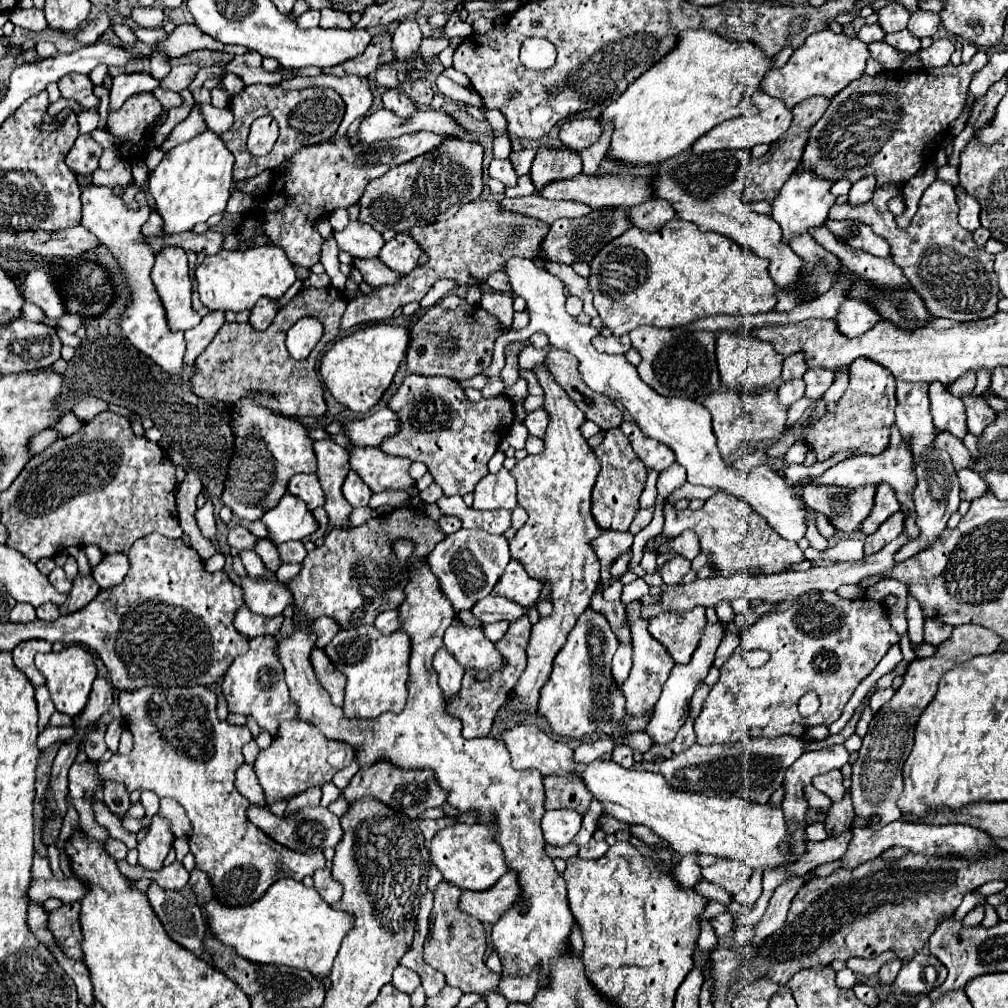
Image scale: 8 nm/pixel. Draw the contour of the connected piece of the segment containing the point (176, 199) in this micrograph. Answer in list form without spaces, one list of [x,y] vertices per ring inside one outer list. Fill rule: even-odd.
[[[210,129],[172,147],[150,175],[150,193],[156,201],[154,211],[162,217],[162,231],[166,235],[192,231],[196,223],[206,221],[214,213],[222,213],[234,183],[232,165],[232,153]]]

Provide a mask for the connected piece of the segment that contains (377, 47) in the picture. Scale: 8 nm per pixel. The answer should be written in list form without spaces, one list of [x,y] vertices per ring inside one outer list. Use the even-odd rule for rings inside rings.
[[[390,33],[372,37],[372,43],[360,57],[354,57],[352,61],[344,61],[342,65],[336,65],[336,67],[328,67],[324,69],[324,73],[326,75],[332,73],[336,77],[344,77],[344,75],[368,77],[372,71],[376,71],[384,63],[392,63],[392,35]]]

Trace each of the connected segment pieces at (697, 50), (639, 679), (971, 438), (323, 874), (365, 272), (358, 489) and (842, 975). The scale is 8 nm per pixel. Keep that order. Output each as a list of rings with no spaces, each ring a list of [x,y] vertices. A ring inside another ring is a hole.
[[[706,29],[680,33],[676,49],[604,109],[602,117],[614,121],[608,155],[626,165],[658,163],[690,149],[712,127],[738,115],[758,113],[752,97],[772,65],[774,57],[762,53],[752,41],[730,41]]]
[[[632,601],[626,605],[626,609],[630,609],[630,619],[632,619],[632,645],[634,645],[634,665],[630,669],[628,679],[622,685],[624,697],[626,697],[626,711],[630,717],[644,717],[650,711],[654,711],[654,705],[660,697],[662,685],[670,675],[670,669],[674,667],[672,657],[668,655],[668,651],[648,633],[648,623],[644,623],[640,619],[640,601]]]
[[[966,435],[964,437],[964,445],[968,447],[968,451],[970,451],[970,455],[972,455],[972,459],[970,459],[970,469],[974,469],[974,465],[976,465],[976,457],[978,457],[978,439],[976,439],[976,435]]]
[[[320,869],[314,873],[314,889],[320,893],[320,897],[324,897],[324,901],[328,903],[336,903],[342,897],[342,887],[340,883],[336,883],[330,875],[328,869]]]
[[[354,259],[352,265],[362,273],[364,283],[368,283],[370,287],[388,285],[388,283],[394,283],[394,281],[402,279],[398,273],[394,273],[392,269],[388,269],[378,259]]]
[[[352,471],[346,475],[346,481],[342,485],[342,493],[354,509],[366,507],[370,501],[370,495],[372,495],[368,485],[364,485],[364,481],[360,481],[360,477],[356,477],[356,473],[352,473]]]
[[[842,969],[836,973],[836,984],[838,987],[854,987],[856,983],[856,975],[850,971],[850,969]],[[844,981],[850,981],[850,983],[844,983]]]

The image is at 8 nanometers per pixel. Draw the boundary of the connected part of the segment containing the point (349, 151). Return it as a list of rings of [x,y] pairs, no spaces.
[[[414,133],[414,135],[402,135],[396,139],[388,139],[388,141],[376,141],[372,145],[364,145],[364,143],[356,143],[352,145],[348,141],[348,135],[342,135],[340,139],[332,139],[332,141],[322,141],[320,145],[312,145],[312,147],[304,147],[300,151],[296,151],[288,163],[286,169],[282,169],[276,177],[272,177],[272,183],[266,191],[266,195],[262,199],[258,199],[258,207],[250,213],[244,213],[244,219],[258,219],[262,223],[262,235],[268,239],[268,245],[280,247],[284,249],[288,261],[292,265],[298,265],[302,269],[310,269],[320,261],[320,249],[324,239],[320,237],[320,233],[314,229],[314,223],[320,221],[322,217],[328,217],[334,209],[340,207],[350,207],[356,205],[368,185],[368,181],[382,177],[388,169],[408,163],[418,155],[424,155],[428,151],[432,151],[436,145],[440,145],[446,137],[436,135],[436,133]]]

